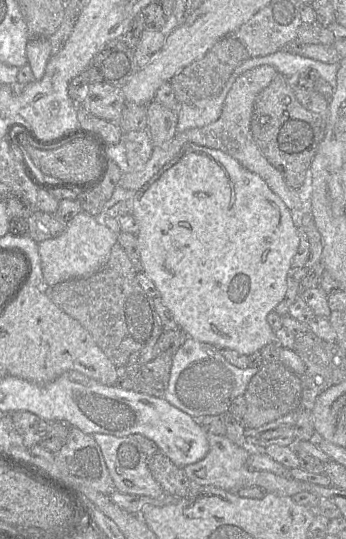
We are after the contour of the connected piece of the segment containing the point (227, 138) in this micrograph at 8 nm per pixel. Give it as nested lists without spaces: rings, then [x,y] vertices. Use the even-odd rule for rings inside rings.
[[[261,65],[242,73],[233,83],[224,100],[222,113],[213,123],[192,128],[177,134],[162,146],[154,146],[152,155],[145,166],[139,170],[123,173],[119,185],[131,191],[140,190],[159,170],[173,160],[187,143],[218,149],[236,159],[247,170],[259,175],[268,187],[278,195],[289,210],[299,210],[301,199],[298,190],[289,187],[280,172],[273,167],[259,150],[251,132],[251,118],[254,102],[258,94],[265,89],[276,75],[271,65]]]

